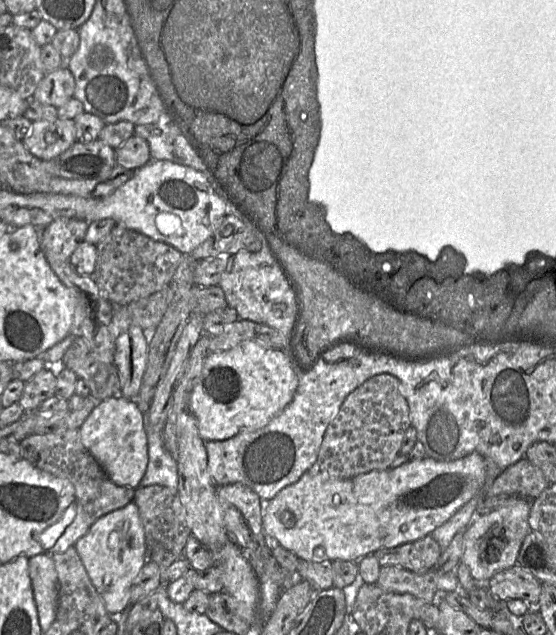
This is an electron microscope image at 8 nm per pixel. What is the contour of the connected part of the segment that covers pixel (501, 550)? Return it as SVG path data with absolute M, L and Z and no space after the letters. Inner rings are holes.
M508 496L499 508L486 515L476 515L467 526L461 561L468 566L474 580L489 580L496 573L517 564L521 545L532 531L528 522L531 501L521 496Z

